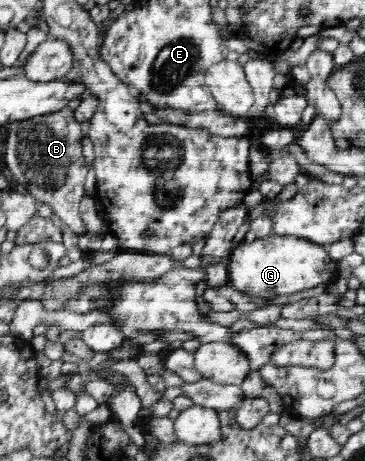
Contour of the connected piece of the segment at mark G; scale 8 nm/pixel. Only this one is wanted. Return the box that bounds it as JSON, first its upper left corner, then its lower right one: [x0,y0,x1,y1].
[228,234,339,299]

